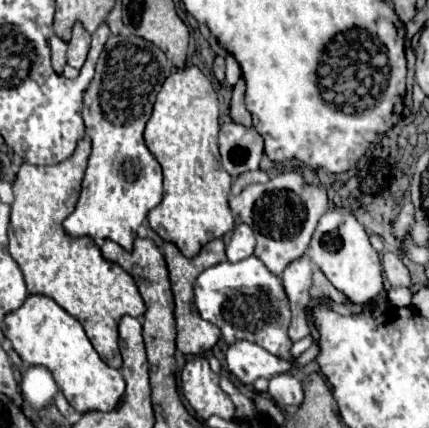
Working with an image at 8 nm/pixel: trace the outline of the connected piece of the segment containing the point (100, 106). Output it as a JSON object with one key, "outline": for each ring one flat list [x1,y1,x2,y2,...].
{"outline":[[110,36,96,64,96,74,84,92,86,134,92,138,92,154,82,180,76,210,64,220,70,236,114,240,132,250,136,228,162,200,162,168,144,144,144,126,172,64,152,42,138,36]]}

